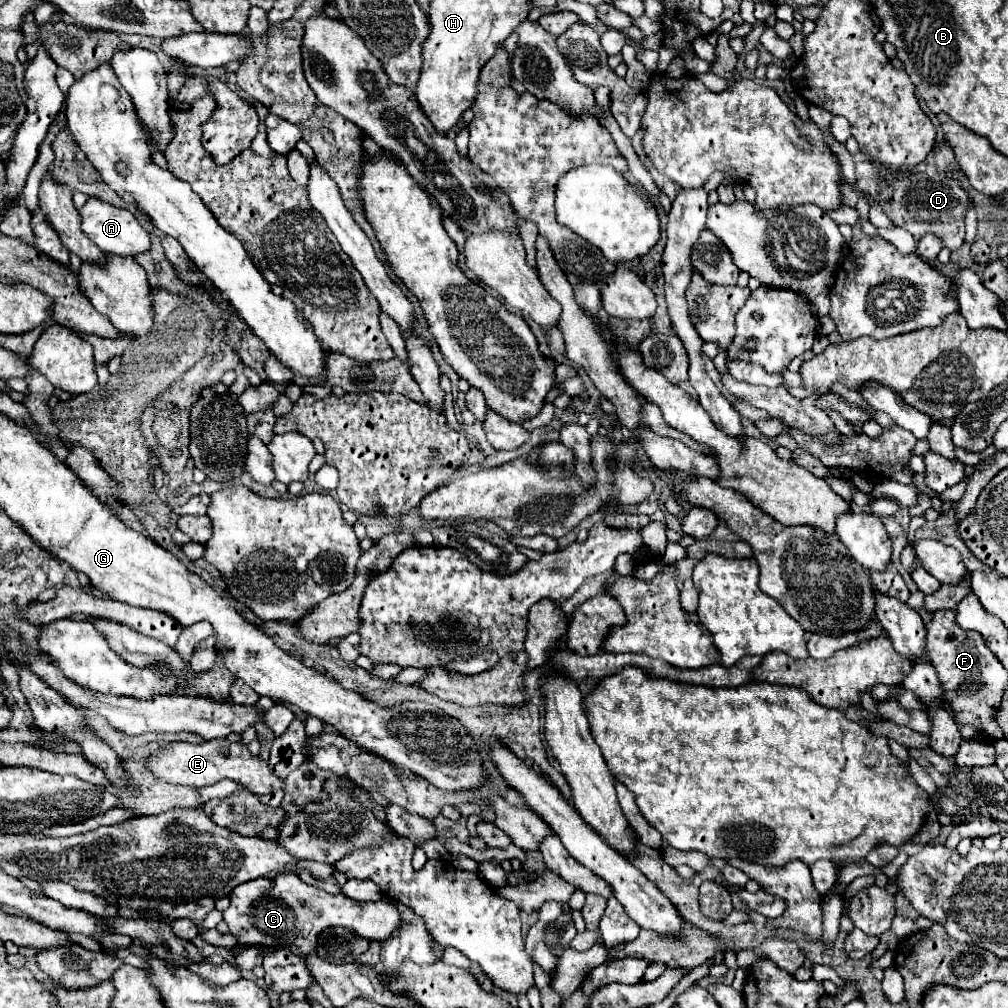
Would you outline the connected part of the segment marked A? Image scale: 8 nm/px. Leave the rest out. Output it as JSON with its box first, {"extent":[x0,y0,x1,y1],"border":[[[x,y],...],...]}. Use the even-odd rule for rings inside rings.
{"extent":[78,198,150,256],"border":[[[88,198],[88,202],[78,210],[82,218],[82,232],[106,254],[122,254],[122,256],[134,256],[140,252],[146,252],[150,248],[150,238],[146,230],[138,224],[132,212],[124,208],[116,208],[112,204],[106,204],[98,198]]]}

